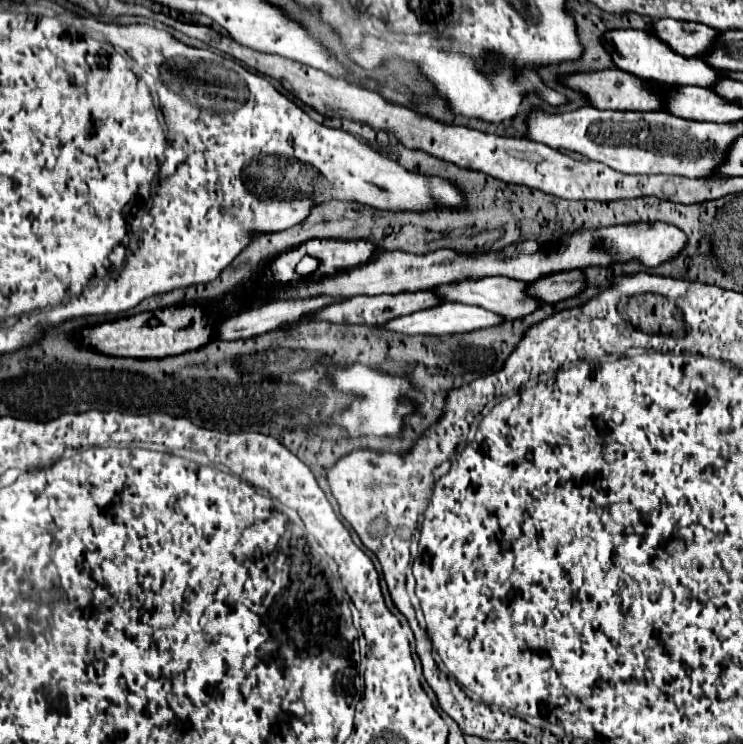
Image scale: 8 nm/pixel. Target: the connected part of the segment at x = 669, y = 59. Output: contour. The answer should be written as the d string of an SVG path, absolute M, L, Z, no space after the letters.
M624 29L624 31L608 31L606 35L606 49L610 51L614 63L618 69L640 75L642 79L650 81L660 81L668 85L698 85L698 87L712 87L716 79L722 79L726 75L720 75L720 69L708 67L704 59L698 57L684 57L676 51L670 49L668 43L660 41L652 33L646 31L634 31L634 29Z

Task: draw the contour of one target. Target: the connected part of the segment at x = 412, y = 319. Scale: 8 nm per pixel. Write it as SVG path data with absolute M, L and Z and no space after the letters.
M442 303L388 321L384 327L406 335L452 335L500 325L504 317L474 305Z

